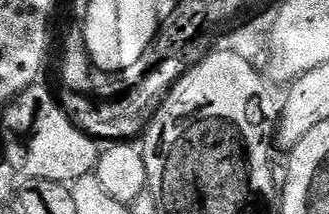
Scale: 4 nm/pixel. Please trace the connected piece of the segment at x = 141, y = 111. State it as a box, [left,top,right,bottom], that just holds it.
[57,55,189,143]

